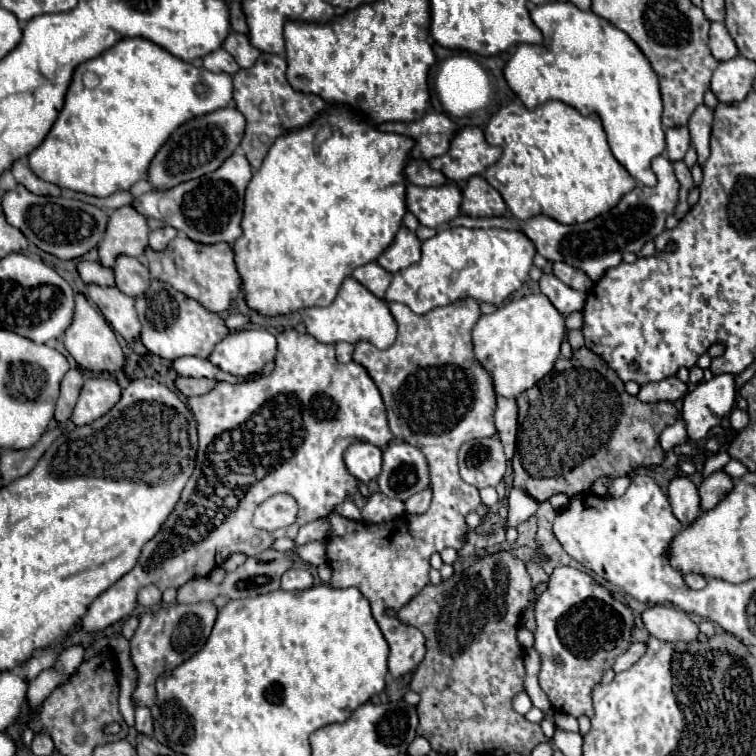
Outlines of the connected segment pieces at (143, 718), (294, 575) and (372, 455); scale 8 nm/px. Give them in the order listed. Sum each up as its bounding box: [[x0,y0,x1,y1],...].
[[135,707,153,735],[281,569,313,591],[343,441,381,483]]

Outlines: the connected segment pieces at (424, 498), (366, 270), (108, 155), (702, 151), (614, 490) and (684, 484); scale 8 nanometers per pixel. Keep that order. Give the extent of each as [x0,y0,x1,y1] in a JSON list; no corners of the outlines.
[[405,489,431,513],[353,263,391,299],[29,39,231,197],[689,105,713,167],[605,477,631,497],[669,477,701,527]]

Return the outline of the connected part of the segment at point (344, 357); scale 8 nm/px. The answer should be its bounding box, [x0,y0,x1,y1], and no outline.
[335,343,353,363]

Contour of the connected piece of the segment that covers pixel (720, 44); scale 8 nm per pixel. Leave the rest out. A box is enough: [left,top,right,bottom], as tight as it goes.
[709,23,737,61]

